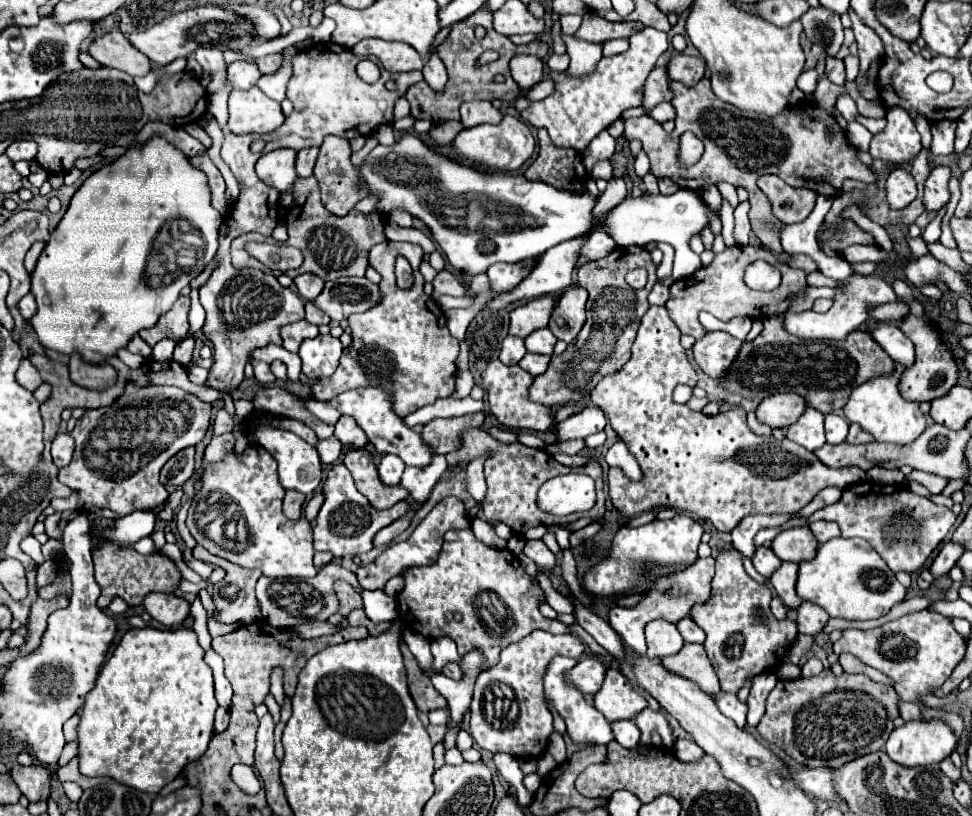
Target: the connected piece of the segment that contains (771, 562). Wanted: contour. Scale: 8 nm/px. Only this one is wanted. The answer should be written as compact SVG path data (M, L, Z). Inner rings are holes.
M766 547L756 549L756 555L752 557L752 563L754 563L756 571L764 577L770 577L782 565L782 561L772 553L772 549L766 549Z

